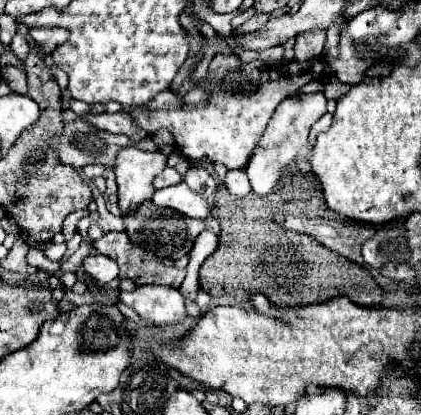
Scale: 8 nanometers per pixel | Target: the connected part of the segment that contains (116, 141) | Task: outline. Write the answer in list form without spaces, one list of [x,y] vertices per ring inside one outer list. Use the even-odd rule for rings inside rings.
[[[74,119],[74,121],[68,121],[64,123],[64,131],[60,135],[56,135],[56,139],[48,139],[48,145],[58,153],[58,159],[64,163],[64,165],[72,165],[76,169],[82,169],[86,165],[92,165],[92,163],[100,163],[100,165],[114,165],[114,159],[116,159],[116,153],[118,149],[122,147],[140,147],[140,149],[148,149],[148,151],[156,151],[156,145],[152,143],[150,137],[142,139],[140,143],[134,143],[132,139],[124,137],[124,135],[114,135],[114,133],[108,133],[108,131],[100,131],[88,123],[84,123],[82,119]]]

